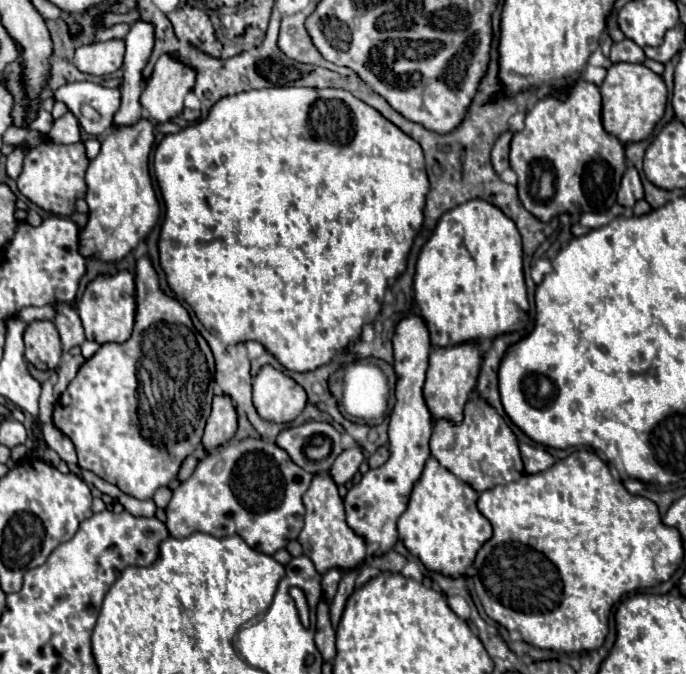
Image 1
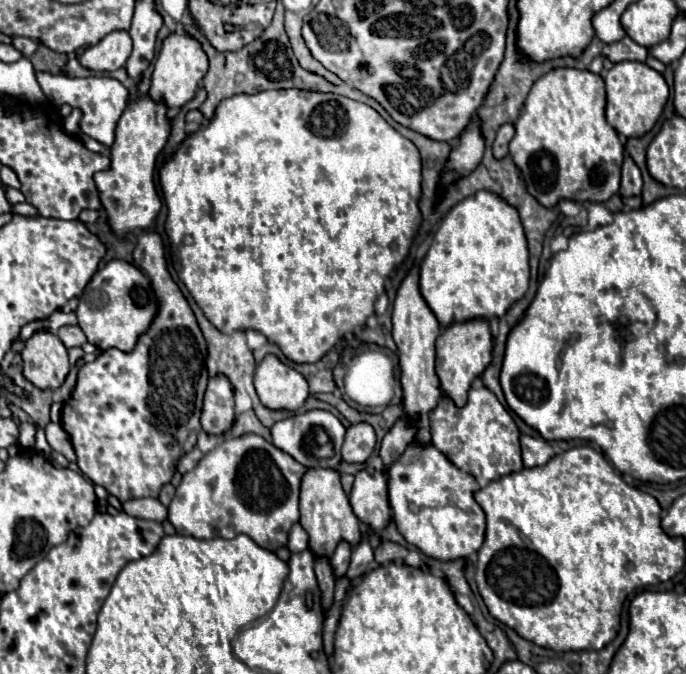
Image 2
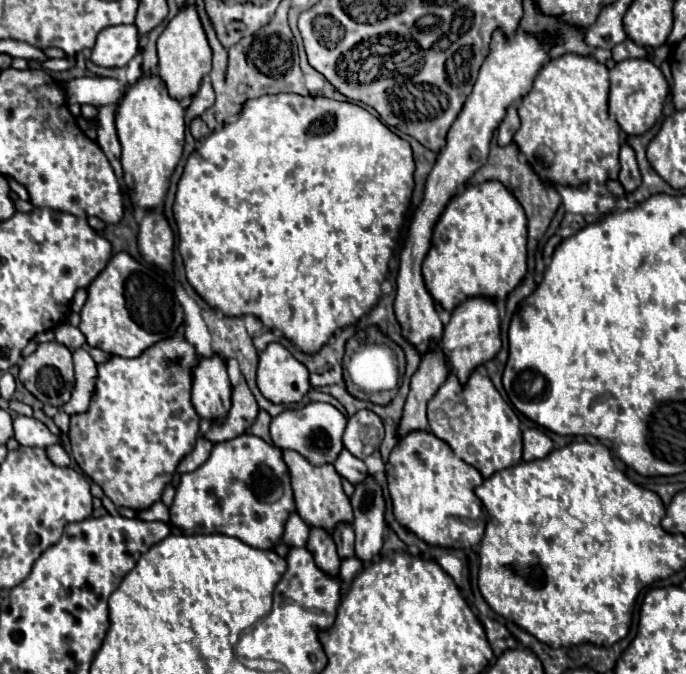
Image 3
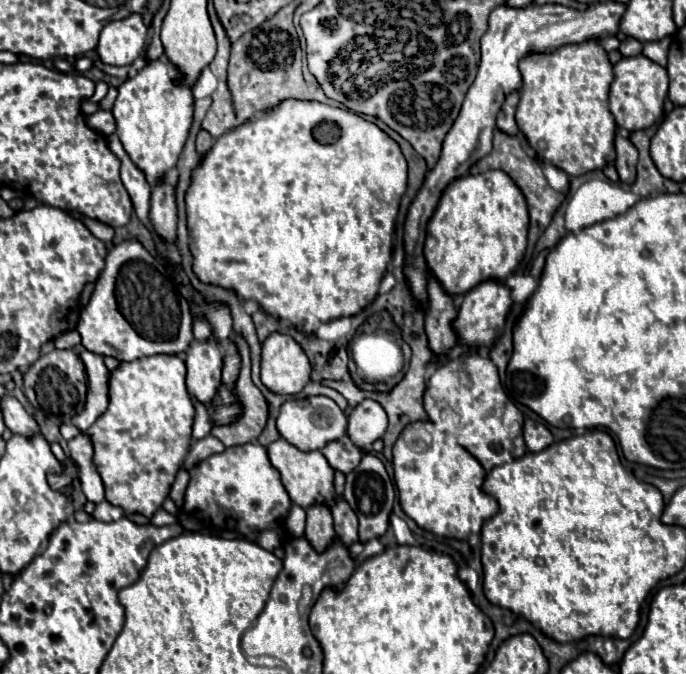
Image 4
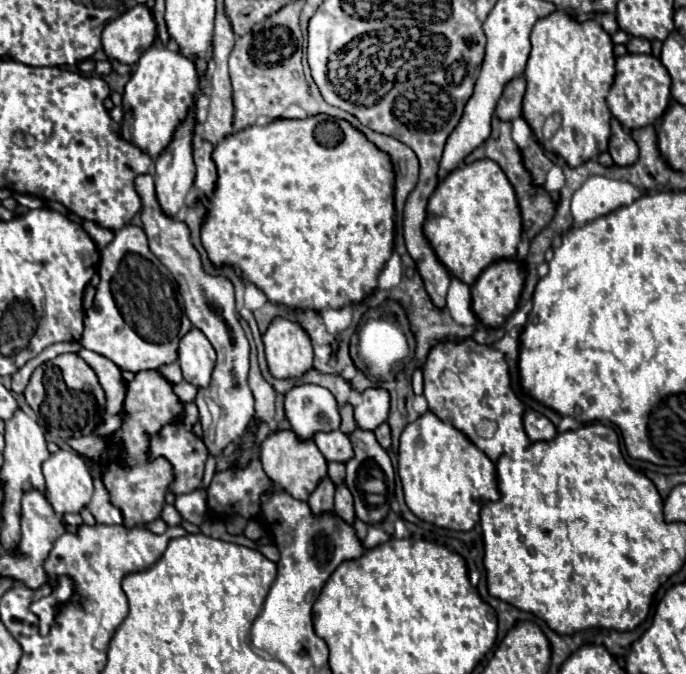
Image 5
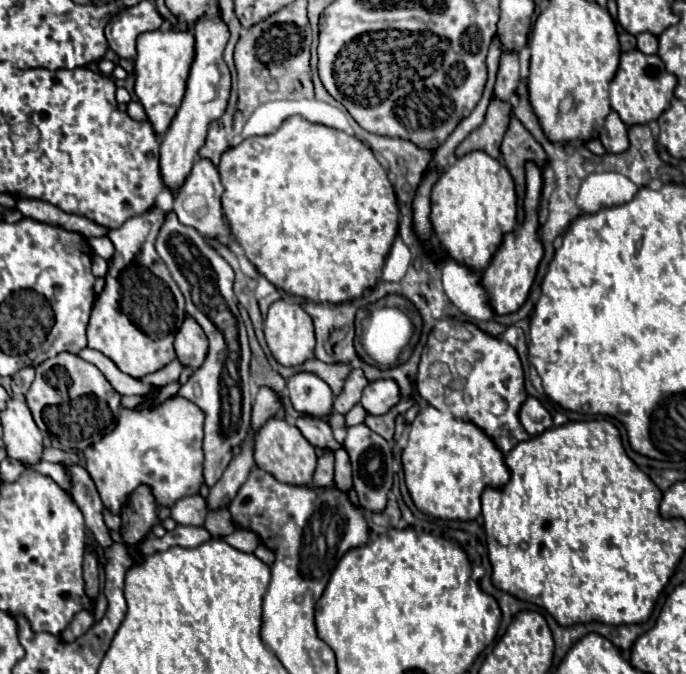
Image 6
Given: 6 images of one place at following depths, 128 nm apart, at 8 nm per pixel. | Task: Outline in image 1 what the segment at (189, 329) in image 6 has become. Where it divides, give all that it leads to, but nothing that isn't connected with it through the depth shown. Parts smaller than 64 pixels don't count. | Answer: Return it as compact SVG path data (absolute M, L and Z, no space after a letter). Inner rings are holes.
M214 396L212 400L212 412L208 416L206 428L204 428L204 438L202 444L206 450L214 450L222 444L226 444L238 428L236 420L236 408L230 400L230 396Z

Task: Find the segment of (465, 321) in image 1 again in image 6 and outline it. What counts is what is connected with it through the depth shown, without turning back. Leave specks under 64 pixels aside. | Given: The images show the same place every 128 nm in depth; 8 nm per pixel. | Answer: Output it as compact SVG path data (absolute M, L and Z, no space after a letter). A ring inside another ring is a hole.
M468 152L458 158L432 186L430 222L450 258L482 272L498 250L502 236L516 226L516 190L510 170L486 152Z

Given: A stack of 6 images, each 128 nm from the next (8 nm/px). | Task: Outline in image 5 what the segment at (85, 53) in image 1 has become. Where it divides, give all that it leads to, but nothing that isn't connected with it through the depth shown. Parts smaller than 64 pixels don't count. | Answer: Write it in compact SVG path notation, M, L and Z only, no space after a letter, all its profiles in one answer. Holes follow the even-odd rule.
M144 4L108 22L102 32L102 46L108 58L122 64L138 62L140 54L156 40L156 22Z

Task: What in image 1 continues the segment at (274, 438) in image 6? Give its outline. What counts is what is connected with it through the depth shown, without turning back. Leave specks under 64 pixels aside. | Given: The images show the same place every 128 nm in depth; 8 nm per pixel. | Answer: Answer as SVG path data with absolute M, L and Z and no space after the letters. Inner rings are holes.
M314 476L302 502L306 508L306 516L304 516L304 528L298 536L298 542L302 544L304 554L312 560L314 568L320 574L324 574L326 570L330 570L334 566L348 570L366 560L366 552L368 552L366 540L360 534L352 532L352 528L348 526L346 514L344 514L344 504L342 504L338 486L332 480L332 476Z

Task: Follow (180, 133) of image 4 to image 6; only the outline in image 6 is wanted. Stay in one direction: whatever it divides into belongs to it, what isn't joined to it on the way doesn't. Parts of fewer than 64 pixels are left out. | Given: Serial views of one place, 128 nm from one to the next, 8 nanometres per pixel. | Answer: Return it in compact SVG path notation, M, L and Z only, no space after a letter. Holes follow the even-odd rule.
M158 28L156 32L144 32L138 36L138 56L134 60L136 64L134 90L148 114L148 120L154 124L158 136L162 136L168 130L172 118L176 116L182 104L192 60L194 60L194 34L190 30Z

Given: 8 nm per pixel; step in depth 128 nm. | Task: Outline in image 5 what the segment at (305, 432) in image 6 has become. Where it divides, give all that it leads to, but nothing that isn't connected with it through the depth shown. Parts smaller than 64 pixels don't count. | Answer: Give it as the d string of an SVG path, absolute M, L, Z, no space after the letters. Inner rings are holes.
M336 430L336 432L316 432L314 442L316 442L316 446L320 448L320 452L324 454L326 460L348 462L354 456L348 436L340 430Z

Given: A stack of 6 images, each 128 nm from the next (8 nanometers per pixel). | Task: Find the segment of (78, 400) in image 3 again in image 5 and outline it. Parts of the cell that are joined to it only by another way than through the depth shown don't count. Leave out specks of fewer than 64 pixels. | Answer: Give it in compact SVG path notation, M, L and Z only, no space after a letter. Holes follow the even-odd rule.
M82 348L78 352L78 356L84 358L86 364L98 374L98 380L106 392L106 398L108 398L106 412L108 414L120 412L124 398L126 398L126 380L122 378L122 370L112 360L104 358L92 350L86 350L86 348Z

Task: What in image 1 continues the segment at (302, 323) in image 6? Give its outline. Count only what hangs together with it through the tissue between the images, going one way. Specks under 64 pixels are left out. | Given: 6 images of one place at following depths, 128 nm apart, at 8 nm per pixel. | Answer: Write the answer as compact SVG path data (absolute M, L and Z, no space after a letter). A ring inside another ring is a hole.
M266 364L254 378L252 394L258 414L264 420L278 424L294 420L308 402L306 390L270 364Z

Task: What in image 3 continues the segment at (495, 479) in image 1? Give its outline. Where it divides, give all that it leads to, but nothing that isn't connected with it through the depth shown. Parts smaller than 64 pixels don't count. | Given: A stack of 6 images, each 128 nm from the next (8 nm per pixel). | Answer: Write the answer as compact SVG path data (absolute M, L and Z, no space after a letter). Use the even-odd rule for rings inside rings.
M474 370L466 384L460 384L458 376L450 372L436 396L428 402L428 422L430 432L444 440L458 458L472 464L484 478L522 462L520 420L492 380L480 370Z

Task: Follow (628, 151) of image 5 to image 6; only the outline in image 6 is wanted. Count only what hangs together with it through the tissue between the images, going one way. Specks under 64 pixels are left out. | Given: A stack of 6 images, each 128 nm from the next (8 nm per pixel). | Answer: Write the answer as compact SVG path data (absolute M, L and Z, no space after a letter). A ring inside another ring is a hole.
M612 110L604 122L604 128L600 132L600 142L606 148L606 152L624 152L628 148L628 136L626 136L626 124L620 120L620 116Z

